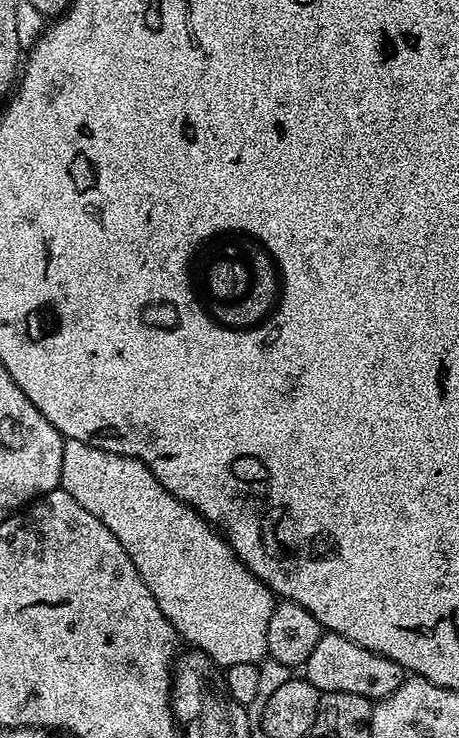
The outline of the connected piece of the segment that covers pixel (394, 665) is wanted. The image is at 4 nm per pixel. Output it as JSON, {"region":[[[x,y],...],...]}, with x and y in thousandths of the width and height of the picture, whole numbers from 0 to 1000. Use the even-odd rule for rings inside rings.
{"region":[[[717,855],[704,858],[691,875],[678,882],[671,894],[658,901],[658,911],[702,940],[708,938],[789,940],[813,951],[858,940],[858,935],[867,935],[867,930],[885,920],[882,907],[874,905],[867,897],[780,875],[780,870],[745,864],[745,859]]]}

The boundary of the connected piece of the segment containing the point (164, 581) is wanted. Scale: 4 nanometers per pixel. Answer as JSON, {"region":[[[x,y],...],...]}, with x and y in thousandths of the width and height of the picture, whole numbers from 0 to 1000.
{"region":[[[142,596],[131,660],[266,734],[266,745],[283,751],[283,762],[292,762],[327,805],[336,805],[344,827],[353,827],[399,866],[403,862],[418,871],[412,874],[420,879],[451,886],[488,908],[525,897],[566,900],[584,889],[582,848],[606,817],[603,809],[532,766],[486,725],[414,684],[379,675],[309,625],[214,604],[187,604],[187,599]]]}

